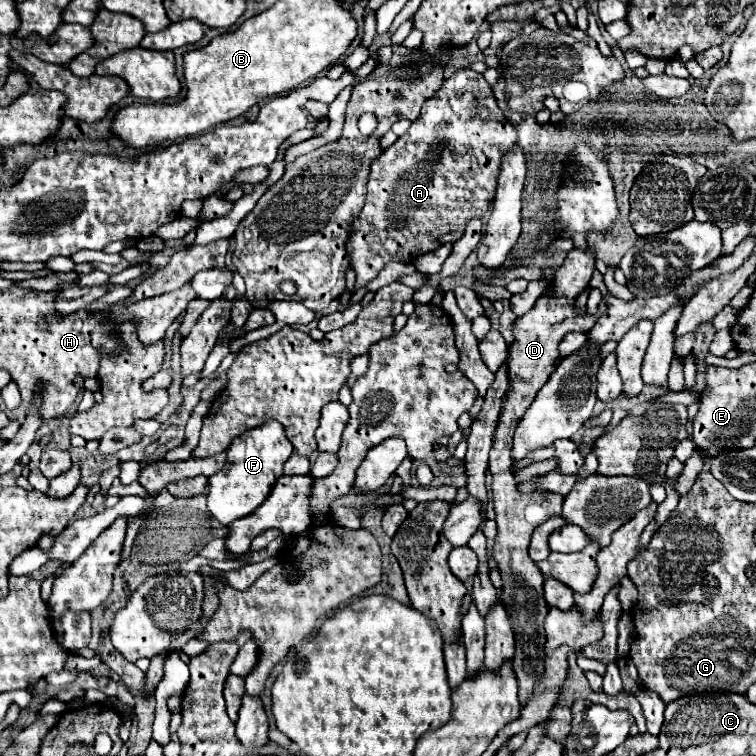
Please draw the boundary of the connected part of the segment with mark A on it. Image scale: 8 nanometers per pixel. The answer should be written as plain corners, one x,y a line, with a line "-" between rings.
458,69
450,79
446,79
436,95
424,101
420,117
412,121
408,133
398,137
396,143
386,147
380,157
372,161
366,203
360,209
358,217
352,221
352,229
346,241
350,265
356,271
356,285
354,291
346,289
338,297
338,303
342,307
348,307
352,295
358,289
366,287
366,283
370,283
386,263
410,263
444,243
458,241
464,235
470,219
484,217
488,213
490,203
496,195
496,181
500,175
502,157
514,143
516,133
510,125
506,125
506,119
492,95
492,87
480,73
472,69

